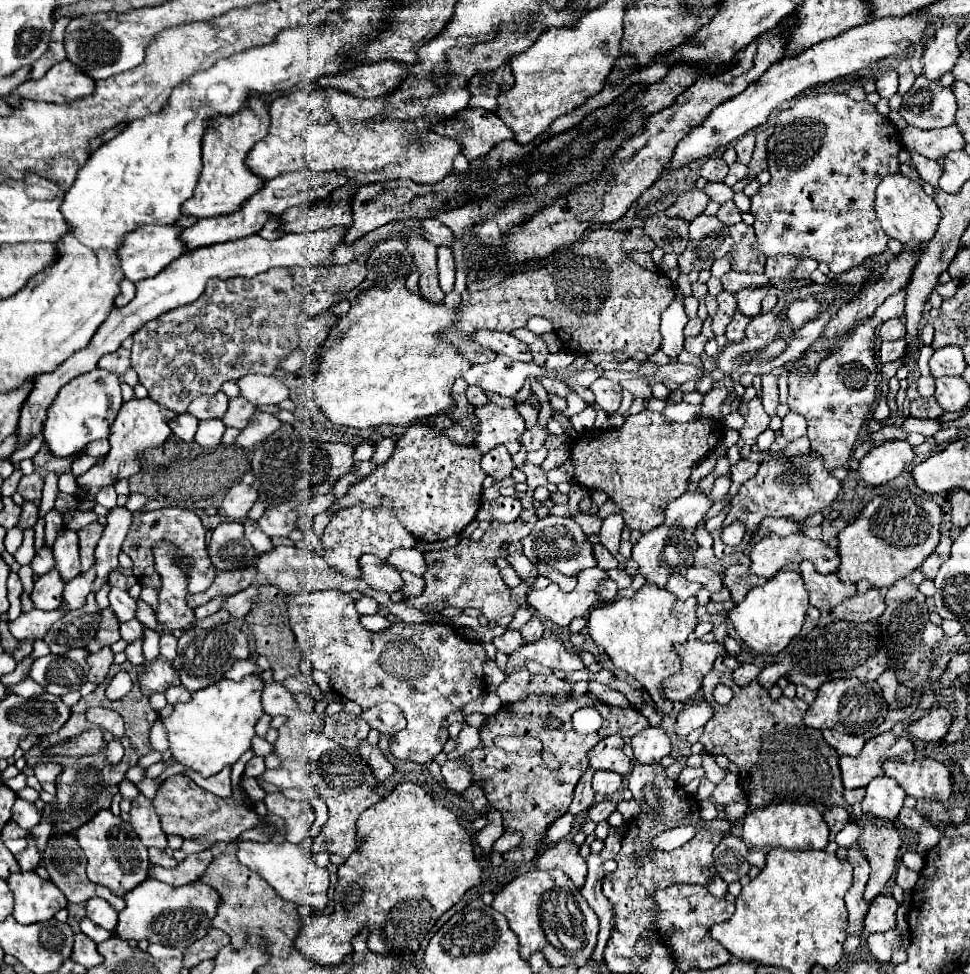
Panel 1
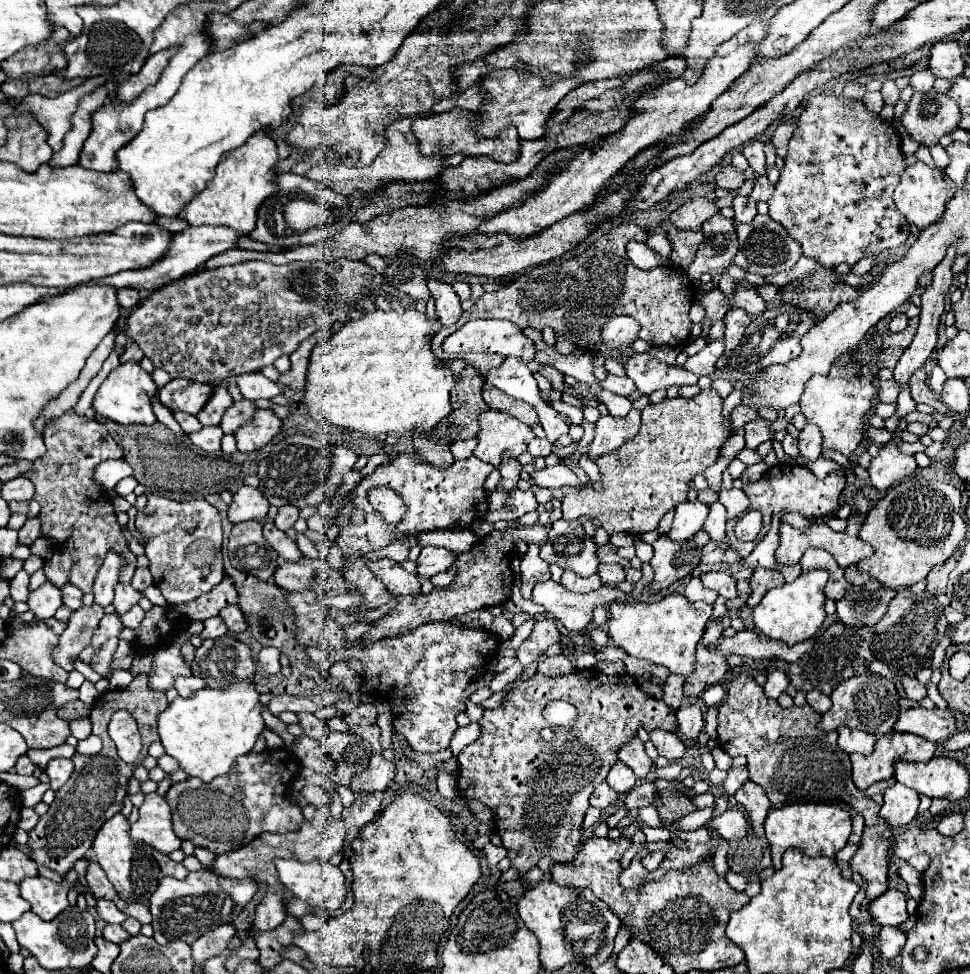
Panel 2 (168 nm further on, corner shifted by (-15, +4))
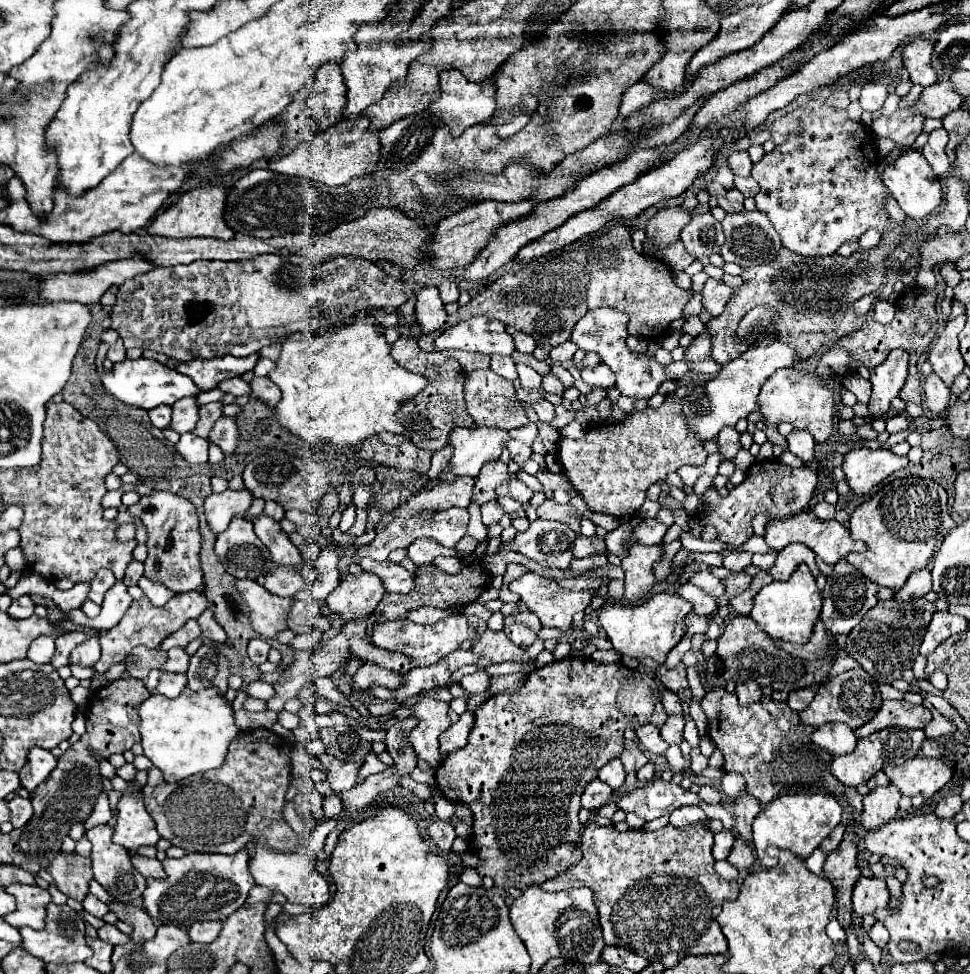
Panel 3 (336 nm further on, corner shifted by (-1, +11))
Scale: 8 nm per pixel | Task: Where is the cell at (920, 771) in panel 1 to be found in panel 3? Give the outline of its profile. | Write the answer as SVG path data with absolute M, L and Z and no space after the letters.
M914 756L900 766L886 764L882 770L890 782L910 798L918 794L932 798L952 778L952 770L944 764L944 760L926 756Z

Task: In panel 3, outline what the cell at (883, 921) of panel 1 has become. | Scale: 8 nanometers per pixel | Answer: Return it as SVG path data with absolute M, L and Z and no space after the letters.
M860 878L854 886L852 904L858 916L874 914L878 908L886 908L890 900L890 892L884 880L878 878Z

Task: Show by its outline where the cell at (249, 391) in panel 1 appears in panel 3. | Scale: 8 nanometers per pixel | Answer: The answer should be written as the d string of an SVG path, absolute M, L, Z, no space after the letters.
M234 376L234 378L228 378L226 382L220 382L218 388L224 390L224 392L228 392L228 394L234 394L234 396L244 396L244 394L252 392L250 384L244 382L240 376Z

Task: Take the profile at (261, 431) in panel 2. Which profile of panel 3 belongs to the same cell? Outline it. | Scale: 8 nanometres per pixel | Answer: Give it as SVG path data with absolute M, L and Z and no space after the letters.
M222 416L212 432L210 432L210 438L214 444L218 444L222 448L224 454L232 454L240 442L240 430L238 430L238 424L234 418L228 418L228 416Z

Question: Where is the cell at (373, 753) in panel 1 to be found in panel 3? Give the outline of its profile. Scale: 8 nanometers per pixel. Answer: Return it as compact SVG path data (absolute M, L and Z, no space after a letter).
M322 754L318 758L328 768L328 782L330 782L334 792L340 794L340 792L350 790L352 786L356 786L358 772L360 772L362 764L358 764L358 762L344 762L344 760L338 760L338 758L330 756L330 754Z

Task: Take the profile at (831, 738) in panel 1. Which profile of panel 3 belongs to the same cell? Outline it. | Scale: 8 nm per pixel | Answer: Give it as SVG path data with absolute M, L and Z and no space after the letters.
M830 722L816 728L812 740L830 754L848 754L858 744L858 736L854 734L854 730L840 722Z

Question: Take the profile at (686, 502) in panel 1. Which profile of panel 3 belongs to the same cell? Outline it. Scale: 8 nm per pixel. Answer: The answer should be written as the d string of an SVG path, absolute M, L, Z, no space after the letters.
M648 518L642 520L634 532L632 532L632 542L640 542L640 544L658 544L662 542L664 534L668 532L668 526L660 524L656 518Z

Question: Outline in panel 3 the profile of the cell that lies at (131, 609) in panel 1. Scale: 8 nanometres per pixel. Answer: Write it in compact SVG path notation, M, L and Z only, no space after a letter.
M98 570L98 574L94 576L94 580L90 582L92 588L90 588L88 598L90 598L92 602L100 604L100 602L104 600L106 590L110 590L110 586L114 586L114 582L116 582L116 578L114 578L114 574L112 574L110 570Z

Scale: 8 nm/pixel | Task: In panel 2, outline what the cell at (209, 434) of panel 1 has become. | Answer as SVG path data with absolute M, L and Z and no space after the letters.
M204 427L204 429L196 431L196 433L190 433L188 437L190 437L192 445L196 445L196 447L208 451L208 453L216 453L216 451L220 451L222 435L224 433L220 433L220 427L212 427L212 429Z

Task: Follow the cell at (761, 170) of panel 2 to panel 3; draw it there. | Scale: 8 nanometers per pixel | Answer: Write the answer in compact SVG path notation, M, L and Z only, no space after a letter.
M808 100L802 104L800 120L804 120L804 132L790 136L784 144L776 146L754 166L748 152L744 150L732 152L728 156L730 168L736 176L748 178L752 172L752 178L760 184L760 192L754 198L756 208L770 218L782 238L782 244L802 256L826 256L834 254L844 242L858 240L858 236L870 228L876 228L880 234L886 232L890 226L886 212L888 190L880 180L878 152L872 130L862 122L852 122L846 116L846 110L836 110L822 100Z

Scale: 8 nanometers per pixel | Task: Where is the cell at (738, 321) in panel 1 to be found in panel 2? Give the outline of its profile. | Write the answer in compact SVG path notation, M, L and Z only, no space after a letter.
M730 309L724 319L722 319L726 333L724 333L724 357L728 359L734 351L734 347L740 343L744 329L750 325L750 317L748 313L744 313L742 309Z

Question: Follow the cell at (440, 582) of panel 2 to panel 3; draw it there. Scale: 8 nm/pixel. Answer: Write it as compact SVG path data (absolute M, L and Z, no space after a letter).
M438 558L434 560L434 566L446 574L458 574L462 568L462 562L458 558Z

